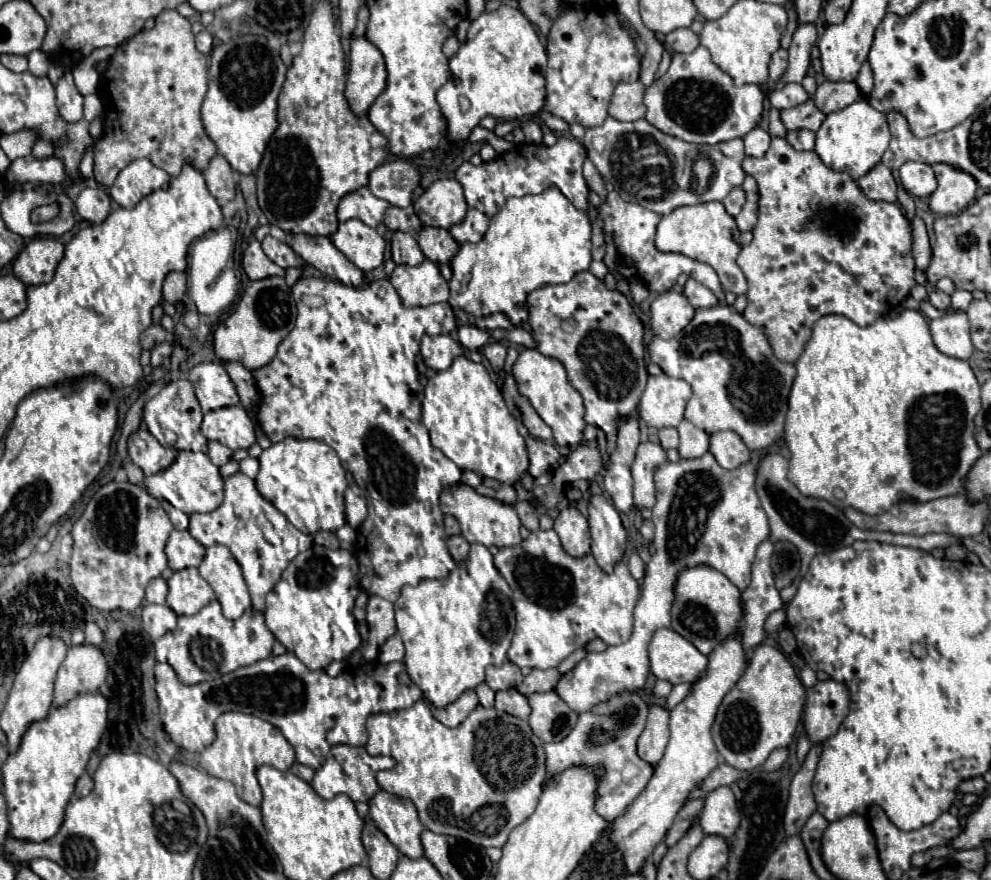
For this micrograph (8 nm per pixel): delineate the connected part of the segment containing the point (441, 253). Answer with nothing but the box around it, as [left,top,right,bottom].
[417,227,459,263]

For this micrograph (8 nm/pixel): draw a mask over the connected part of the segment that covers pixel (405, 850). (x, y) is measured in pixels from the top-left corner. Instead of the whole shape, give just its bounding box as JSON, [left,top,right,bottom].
[369,791,425,859]

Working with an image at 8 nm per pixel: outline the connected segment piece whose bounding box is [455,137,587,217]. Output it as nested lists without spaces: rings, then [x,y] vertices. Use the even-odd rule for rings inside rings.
[[[559,137],[553,147],[547,145],[521,145],[509,153],[499,155],[497,159],[483,163],[479,167],[465,161],[455,179],[465,189],[465,199],[469,207],[483,211],[487,217],[493,217],[509,197],[523,197],[531,193],[541,193],[547,187],[555,185],[561,193],[579,209],[587,211],[587,183],[583,179],[583,161],[587,157],[585,147],[575,137]]]

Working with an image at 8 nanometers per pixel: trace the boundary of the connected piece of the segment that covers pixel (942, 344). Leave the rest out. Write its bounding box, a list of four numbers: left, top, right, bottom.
[929,309,973,359]

